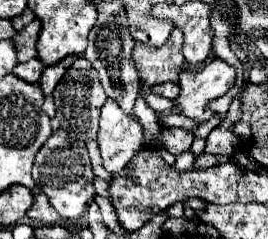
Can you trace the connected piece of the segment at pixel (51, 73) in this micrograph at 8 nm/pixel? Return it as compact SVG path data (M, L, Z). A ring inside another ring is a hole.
M70 54L66 58L62 58L58 64L52 64L52 66L46 66L44 68L44 74L40 78L40 88L44 88L46 94L50 94L54 90L54 86L60 82L60 78L64 76L64 72L70 68L70 64L76 60L78 56L76 54Z

